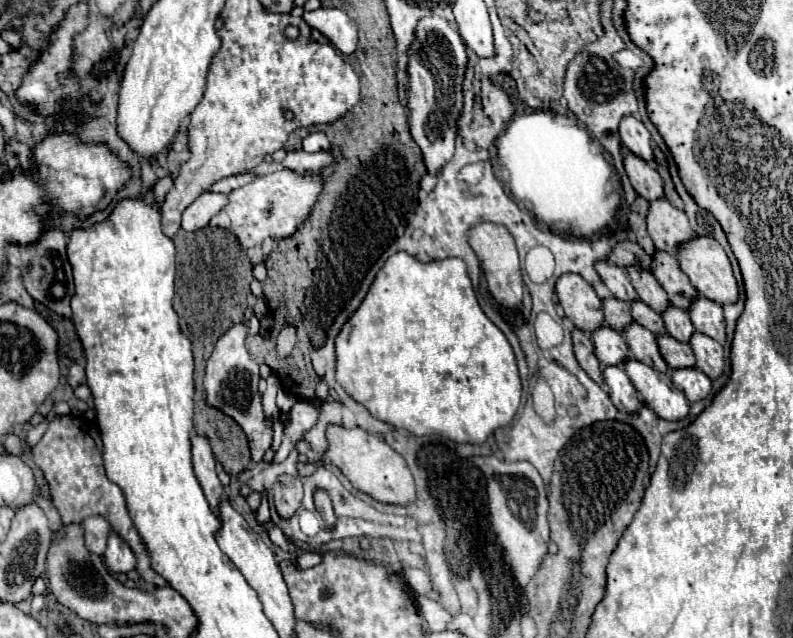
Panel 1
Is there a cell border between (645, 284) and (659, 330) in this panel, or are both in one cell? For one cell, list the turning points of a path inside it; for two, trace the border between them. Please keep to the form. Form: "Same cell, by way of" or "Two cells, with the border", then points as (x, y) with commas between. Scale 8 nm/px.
Two cells, with the border (639, 299), (642, 302), (644, 302), (644, 304), (650, 306), (650, 308), (652, 308), (654, 312), (658, 312), (658, 314), (662, 315)

